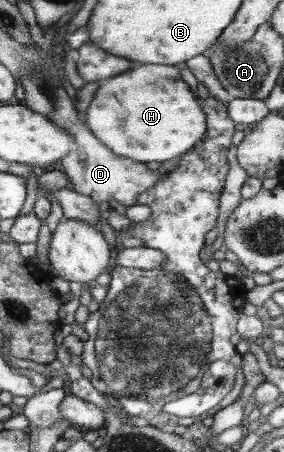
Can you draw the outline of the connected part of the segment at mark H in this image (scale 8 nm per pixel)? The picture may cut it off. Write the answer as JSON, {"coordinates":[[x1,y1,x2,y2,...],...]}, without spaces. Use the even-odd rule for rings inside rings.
{"coordinates":[[139,64,133,68,135,70,115,76,99,86,85,112,87,127,98,139,103,138,103,142,107,142,107,146,111,146,115,154,123,154,125,158,133,158,135,162,165,162,184,155,205,136,206,112,197,104,191,88,181,80,175,65]]}

